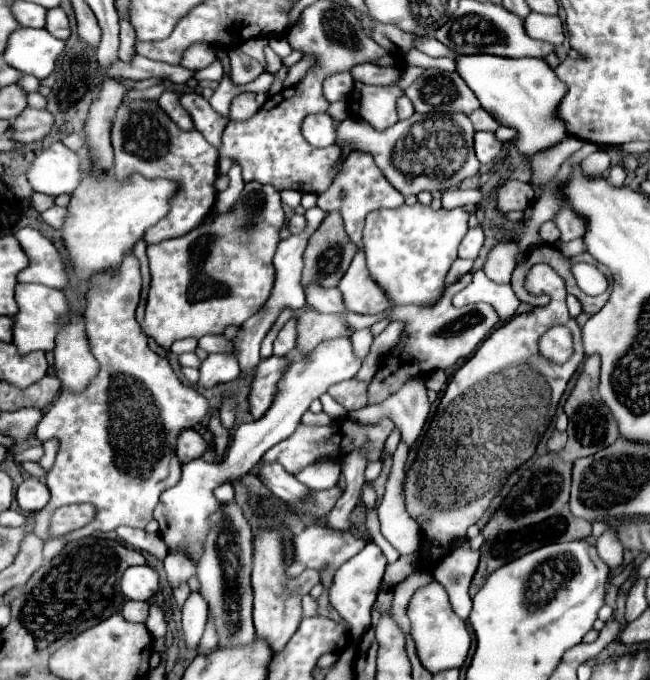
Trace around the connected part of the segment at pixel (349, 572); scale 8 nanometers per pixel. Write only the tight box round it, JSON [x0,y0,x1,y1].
[329,542,387,640]

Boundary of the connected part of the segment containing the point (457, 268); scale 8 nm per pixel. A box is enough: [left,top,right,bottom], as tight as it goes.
[445,258,473,286]

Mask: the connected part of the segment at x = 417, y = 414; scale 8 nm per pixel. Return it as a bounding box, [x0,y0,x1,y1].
[347,376,431,448]

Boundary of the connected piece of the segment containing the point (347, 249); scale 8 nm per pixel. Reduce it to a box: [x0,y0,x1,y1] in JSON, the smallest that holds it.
[303,212,359,286]

